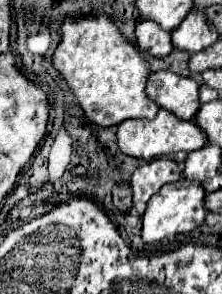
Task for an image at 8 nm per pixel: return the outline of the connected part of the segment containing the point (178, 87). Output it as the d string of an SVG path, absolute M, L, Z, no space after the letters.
M171 71L151 73L145 93L151 97L151 101L181 121L191 121L199 109L197 83L191 77L181 77Z

